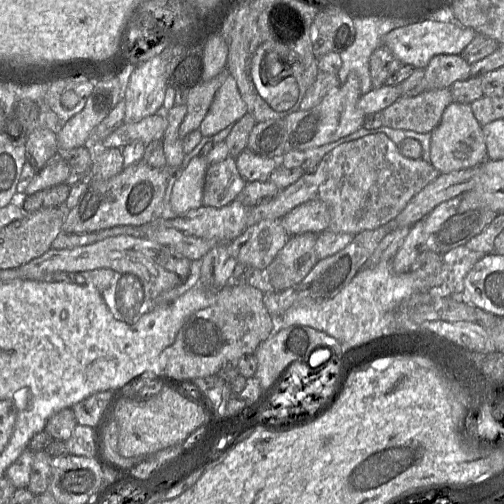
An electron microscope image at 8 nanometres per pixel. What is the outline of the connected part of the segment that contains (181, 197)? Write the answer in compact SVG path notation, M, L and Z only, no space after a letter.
M196 156L178 176L170 197L170 206L176 216L202 206L207 167L206 159Z

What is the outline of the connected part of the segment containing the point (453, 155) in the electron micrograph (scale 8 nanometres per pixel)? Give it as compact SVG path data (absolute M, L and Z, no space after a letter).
M452 102L448 105L430 134L430 163L440 174L476 167L487 160L482 126L476 120L470 104Z

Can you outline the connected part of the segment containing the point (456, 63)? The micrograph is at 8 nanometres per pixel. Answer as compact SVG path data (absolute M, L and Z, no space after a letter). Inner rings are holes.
M439 54L425 67L426 90L449 88L454 82L466 80L470 76L470 64L461 55Z

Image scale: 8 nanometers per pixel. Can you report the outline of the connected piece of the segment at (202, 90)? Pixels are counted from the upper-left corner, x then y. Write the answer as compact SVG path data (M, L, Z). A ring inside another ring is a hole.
M225 67L216 77L207 82L199 83L188 90L185 103L187 113L178 129L180 139L192 131L199 130L216 92L229 75L229 71Z

